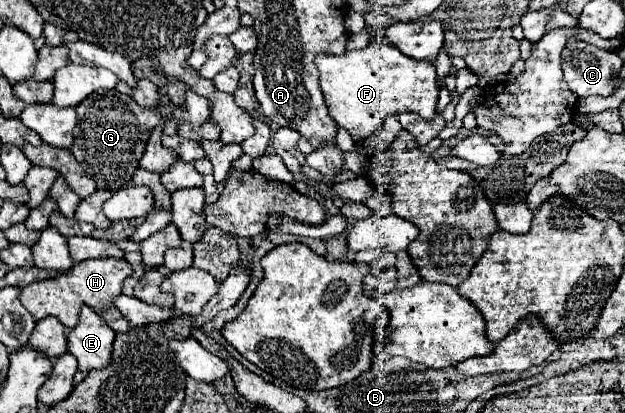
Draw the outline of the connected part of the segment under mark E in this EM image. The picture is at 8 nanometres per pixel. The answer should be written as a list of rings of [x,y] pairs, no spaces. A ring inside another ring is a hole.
[[[82,306],[78,324],[68,334],[68,352],[78,360],[80,372],[102,368],[112,358],[114,330],[92,308]]]

